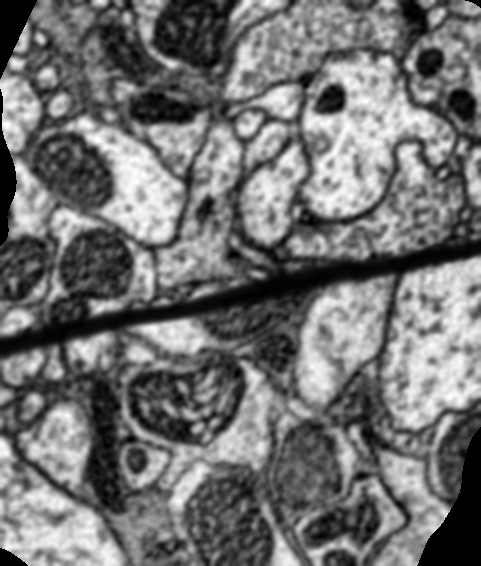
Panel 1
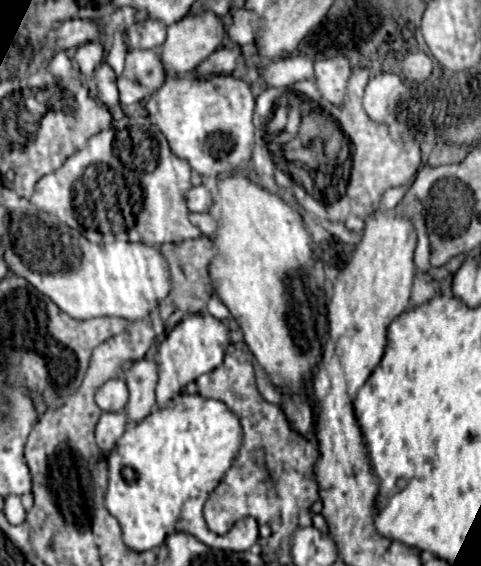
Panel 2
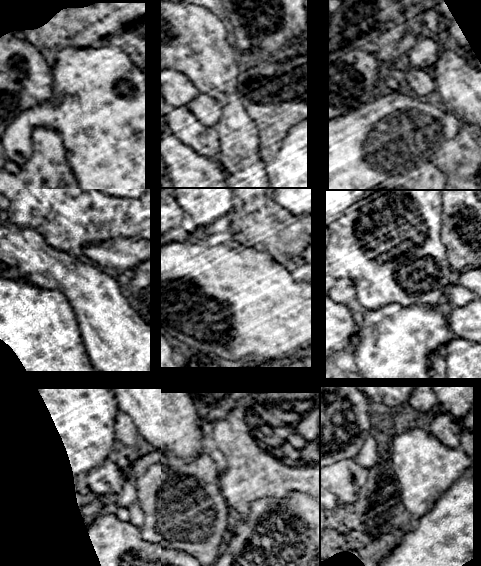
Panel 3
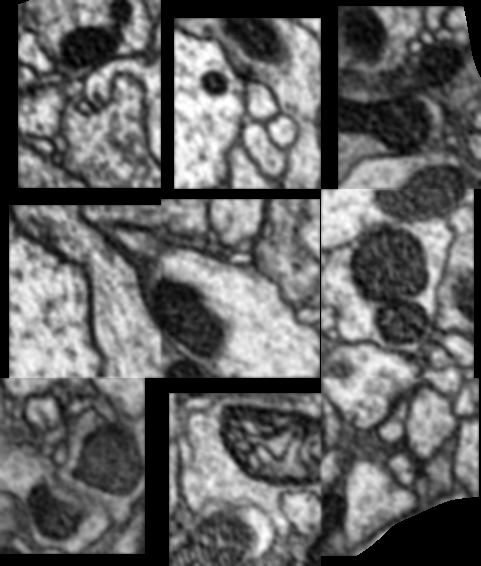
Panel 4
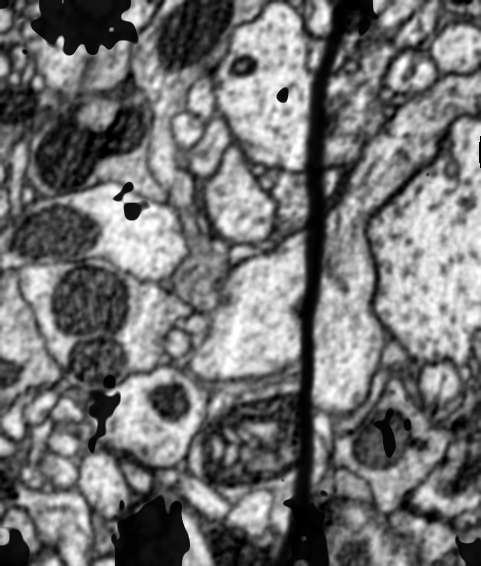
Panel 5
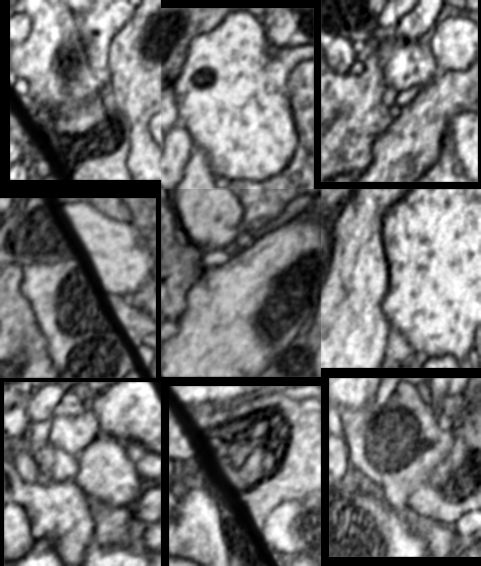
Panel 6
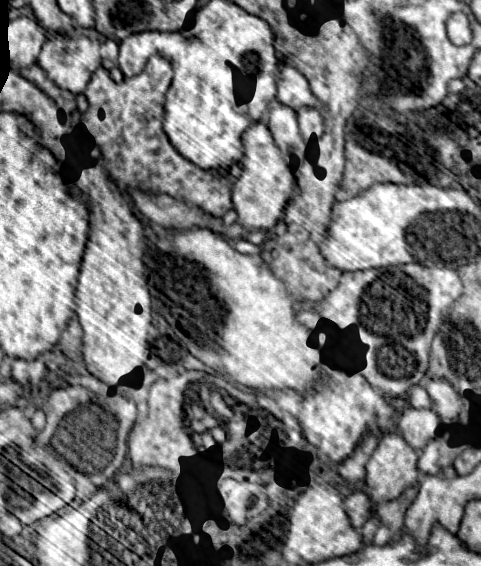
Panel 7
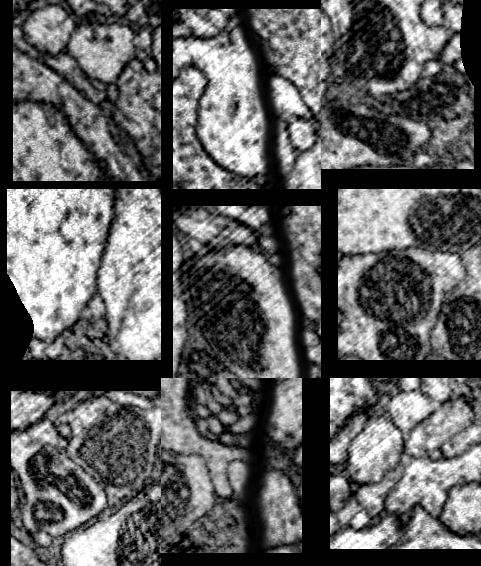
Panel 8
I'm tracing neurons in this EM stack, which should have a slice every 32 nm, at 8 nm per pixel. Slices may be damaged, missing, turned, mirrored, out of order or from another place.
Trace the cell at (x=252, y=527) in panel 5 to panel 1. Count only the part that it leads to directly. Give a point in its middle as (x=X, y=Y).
(x=140, y=466)

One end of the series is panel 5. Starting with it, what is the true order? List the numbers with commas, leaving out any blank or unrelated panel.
5, 2, 6, 4, 3, 7, 8, 1

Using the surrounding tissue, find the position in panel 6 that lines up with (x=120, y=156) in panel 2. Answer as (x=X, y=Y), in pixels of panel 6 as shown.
(x=83, y=346)

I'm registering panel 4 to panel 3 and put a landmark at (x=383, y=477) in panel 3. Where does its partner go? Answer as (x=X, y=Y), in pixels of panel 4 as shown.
(x=331, y=493)

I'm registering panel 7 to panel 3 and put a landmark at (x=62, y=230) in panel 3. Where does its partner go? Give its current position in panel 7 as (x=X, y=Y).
(x=119, y=158)

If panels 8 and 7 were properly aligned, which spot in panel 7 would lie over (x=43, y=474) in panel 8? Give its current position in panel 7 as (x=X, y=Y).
(x=16, y=462)

